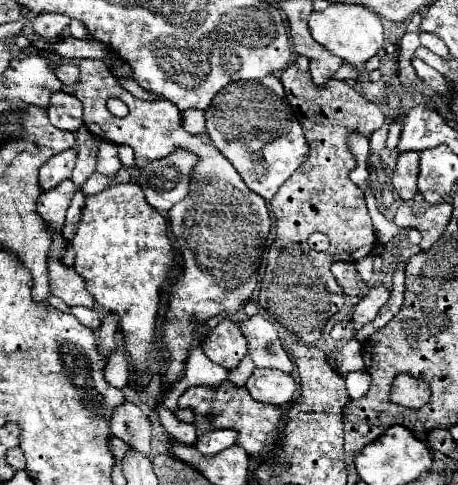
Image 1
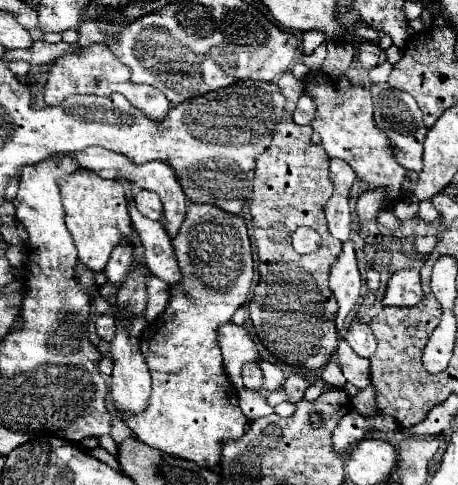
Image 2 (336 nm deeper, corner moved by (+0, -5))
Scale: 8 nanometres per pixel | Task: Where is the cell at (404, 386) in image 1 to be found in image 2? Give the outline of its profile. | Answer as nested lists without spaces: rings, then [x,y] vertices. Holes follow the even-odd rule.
[[[371,386],[365,388],[365,390],[361,390],[361,392],[355,396],[355,400],[351,400],[351,404],[353,404],[353,408],[355,408],[361,416],[371,416],[371,414],[377,412],[375,392],[373,392]]]

